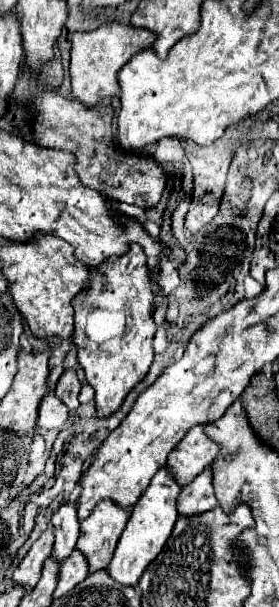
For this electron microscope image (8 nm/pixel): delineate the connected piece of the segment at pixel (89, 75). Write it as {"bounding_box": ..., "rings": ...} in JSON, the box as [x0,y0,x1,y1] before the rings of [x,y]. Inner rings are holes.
{"bounding_box":[70,23,156,107],"rings":[[[106,23],[88,33],[74,33],[70,49],[70,83],[74,99],[86,103],[86,107],[94,107],[104,97],[118,95],[120,93],[118,71],[136,53],[152,45],[154,39],[156,35],[146,29],[136,29],[132,25],[120,25],[120,23]]]}

